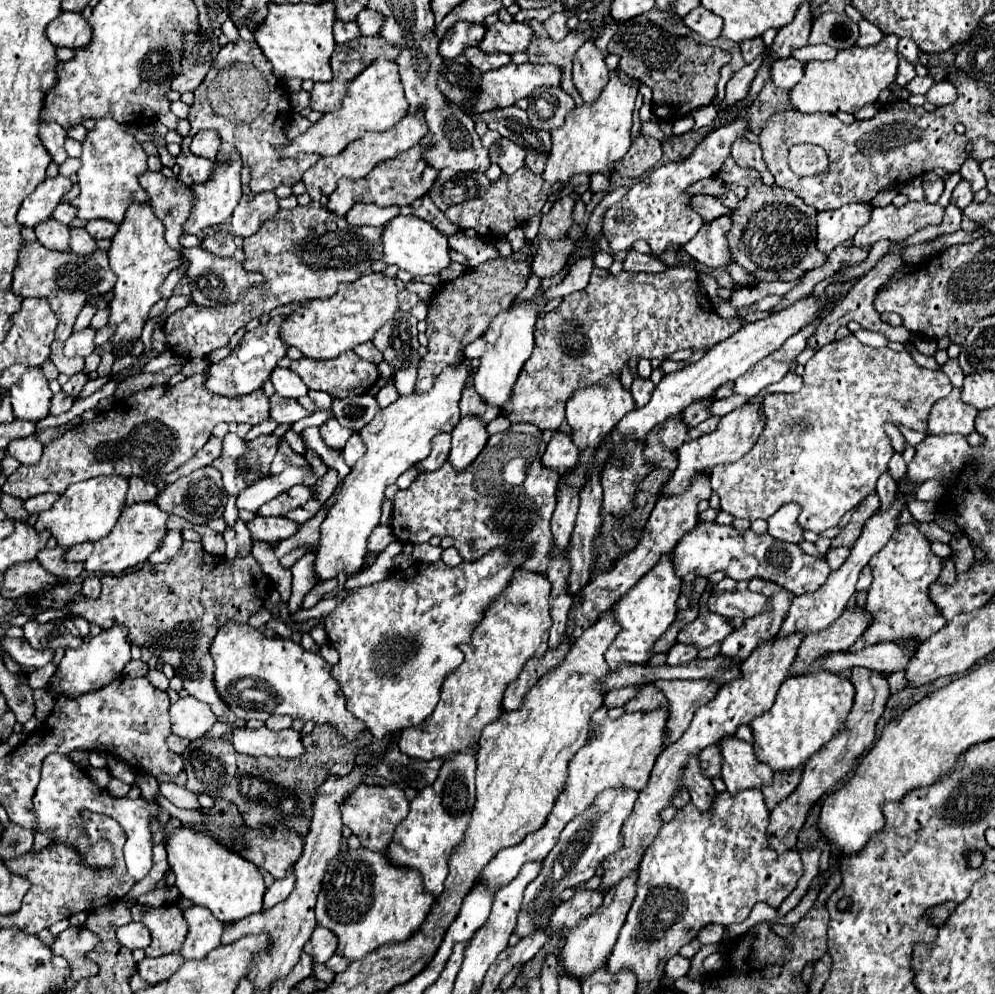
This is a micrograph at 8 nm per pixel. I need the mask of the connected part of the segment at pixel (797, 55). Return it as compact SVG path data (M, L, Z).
M806 45L806 47L800 47L792 53L794 59L802 61L802 63L808 63L808 61L830 61L836 57L836 49L828 47L828 45Z

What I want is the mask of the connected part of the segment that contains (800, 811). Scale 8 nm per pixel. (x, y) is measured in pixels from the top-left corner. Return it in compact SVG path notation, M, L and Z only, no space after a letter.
M852 667L850 673L852 673L850 681L856 687L856 699L854 699L854 707L848 715L844 735L836 735L836 739L832 739L832 743L828 743L828 747L824 747L824 751L820 751L820 755L812 755L812 759L808 759L808 767L804 767L802 781L796 787L796 791L792 795L788 795L788 799L780 801L770 813L768 837L772 841L774 851L778 851L778 853L784 853L784 851L796 847L798 833L800 833L812 805L818 799L822 799L824 795L828 795L852 771L860 753L864 753L874 741L876 723L878 723L880 715L884 713L886 699L890 697L888 679L884 677L884 673L872 671L872 669L866 669L866 667Z

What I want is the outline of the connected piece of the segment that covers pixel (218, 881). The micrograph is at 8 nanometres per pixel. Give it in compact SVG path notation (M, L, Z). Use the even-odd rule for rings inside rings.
M186 825L170 831L164 829L164 835L168 863L176 875L176 887L182 897L210 909L212 915L222 923L240 921L252 913L262 911L266 885L256 865L252 865L248 859L240 857L232 849L224 847L214 835L206 835Z

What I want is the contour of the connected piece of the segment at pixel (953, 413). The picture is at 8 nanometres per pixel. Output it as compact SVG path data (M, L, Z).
M954 389L948 397L940 399L936 407L932 407L928 427L930 433L934 435L948 435L948 433L970 435L974 431L976 415L978 415L976 407L968 407L966 403L962 403L960 389Z

